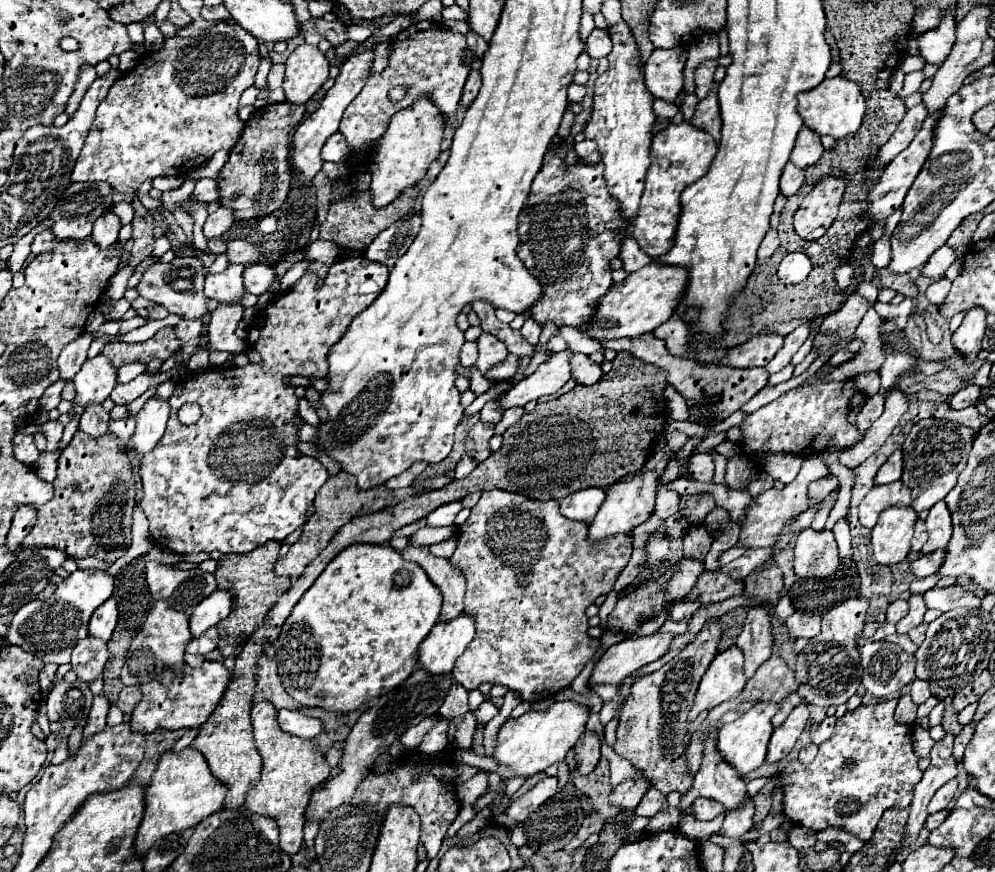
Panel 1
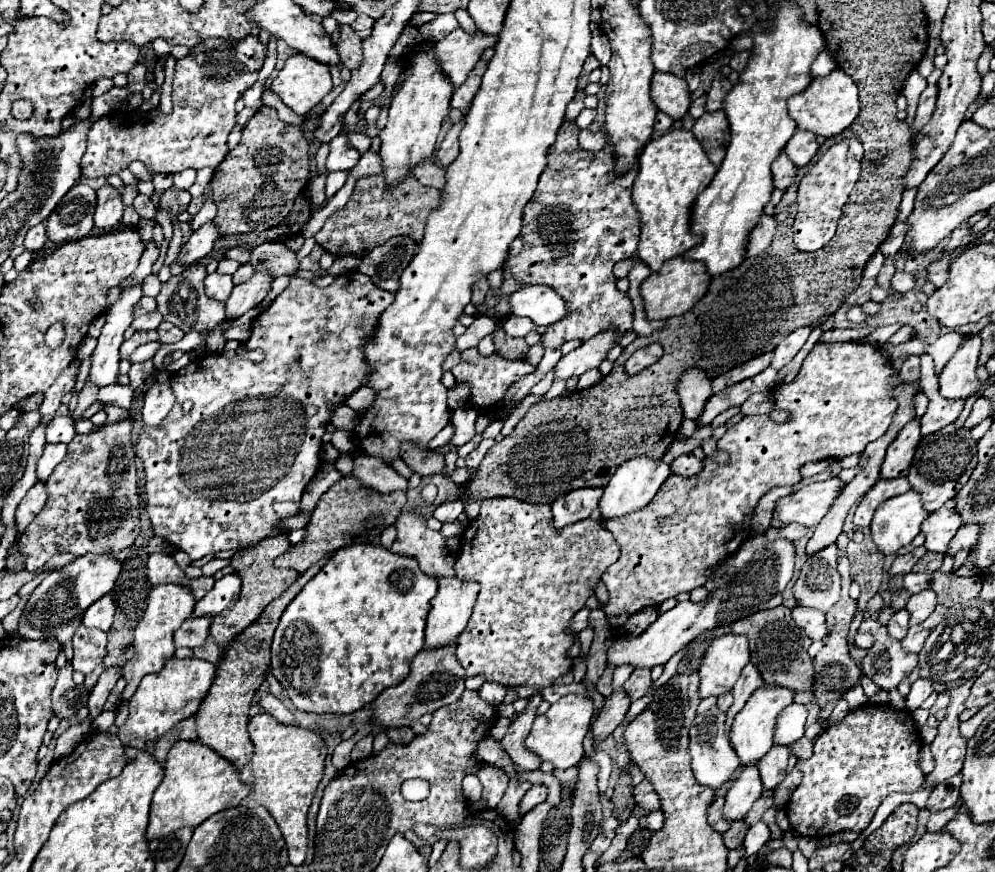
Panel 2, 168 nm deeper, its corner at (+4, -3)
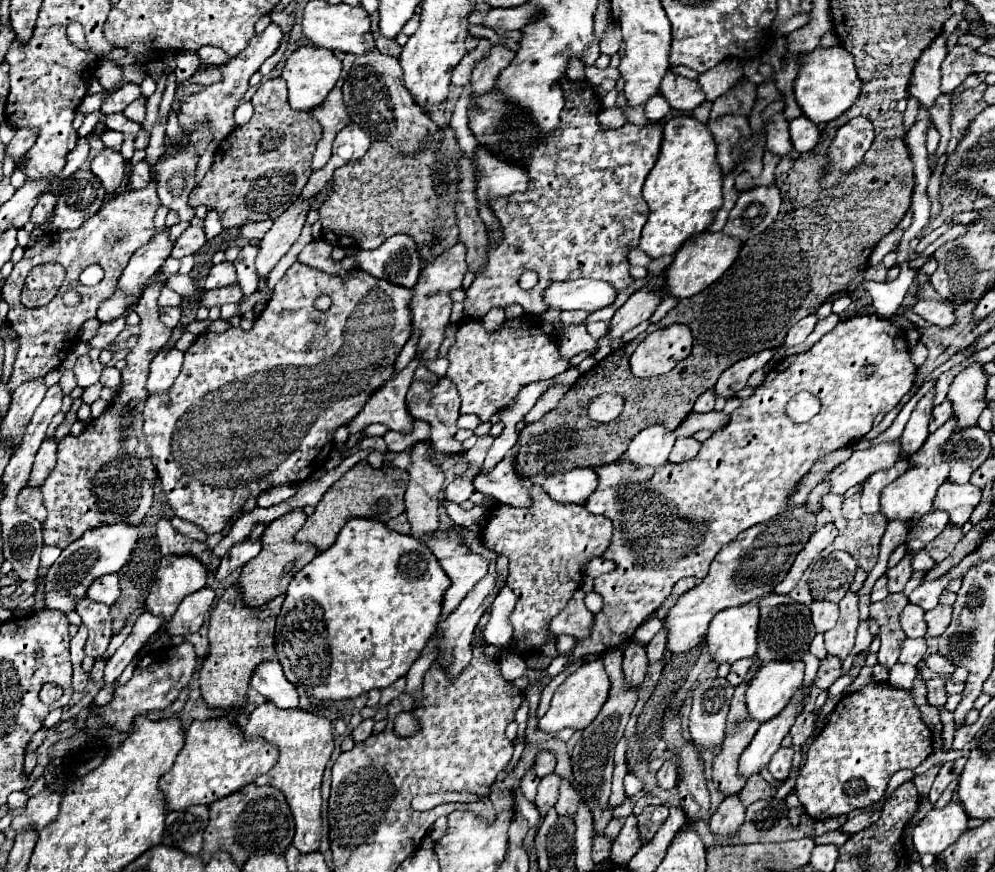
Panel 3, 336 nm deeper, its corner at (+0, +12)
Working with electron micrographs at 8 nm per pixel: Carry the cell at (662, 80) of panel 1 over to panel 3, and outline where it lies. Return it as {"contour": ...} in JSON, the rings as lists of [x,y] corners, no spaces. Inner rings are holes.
{"contour":[[[670,70],[662,78],[658,90],[668,100],[668,104],[672,108],[682,110],[682,112],[692,112],[694,108],[698,108],[706,100],[706,94],[702,92],[702,88],[696,80],[676,76]]]}

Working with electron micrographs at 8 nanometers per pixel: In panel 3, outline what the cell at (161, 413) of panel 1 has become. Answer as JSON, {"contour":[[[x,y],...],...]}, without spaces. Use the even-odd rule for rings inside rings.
{"contour":[[[176,348],[162,350],[154,356],[150,364],[150,376],[148,376],[148,392],[164,392],[174,384],[178,372],[182,368],[182,352]]]}

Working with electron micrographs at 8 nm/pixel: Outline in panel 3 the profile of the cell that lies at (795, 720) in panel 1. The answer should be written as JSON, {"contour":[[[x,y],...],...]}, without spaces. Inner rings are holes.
{"contour":[[[780,748],[780,750],[772,756],[772,760],[770,760],[770,764],[768,764],[768,770],[770,770],[770,774],[772,774],[778,782],[784,782],[784,780],[788,778],[790,768],[792,768],[792,756],[794,756],[794,750],[792,750],[792,748]]]}

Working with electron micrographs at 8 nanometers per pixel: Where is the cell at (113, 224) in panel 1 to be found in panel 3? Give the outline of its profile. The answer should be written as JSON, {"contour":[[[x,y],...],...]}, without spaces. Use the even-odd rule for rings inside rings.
{"contour":[[[104,148],[102,152],[96,154],[96,158],[90,162],[90,170],[102,180],[104,188],[108,194],[116,192],[116,188],[122,184],[124,180],[124,172],[126,172],[126,160],[122,158],[122,154],[118,150],[110,150]]]}

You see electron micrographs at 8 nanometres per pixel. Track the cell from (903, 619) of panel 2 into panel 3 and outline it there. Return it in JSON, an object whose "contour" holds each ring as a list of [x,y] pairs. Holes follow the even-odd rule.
{"contour":[[[908,604],[904,608],[904,612],[900,614],[900,624],[902,624],[908,638],[924,638],[924,634],[926,634],[924,610],[914,604]]]}

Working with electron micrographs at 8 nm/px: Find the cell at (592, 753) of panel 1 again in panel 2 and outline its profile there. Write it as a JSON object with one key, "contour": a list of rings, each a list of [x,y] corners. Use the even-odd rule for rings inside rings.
{"contour":[[[622,689],[614,691],[606,699],[600,715],[592,723],[592,739],[594,739],[594,743],[600,743],[600,741],[604,741],[604,739],[608,739],[612,735],[612,731],[622,723],[628,707],[630,707],[630,699],[626,699],[626,693]]]}

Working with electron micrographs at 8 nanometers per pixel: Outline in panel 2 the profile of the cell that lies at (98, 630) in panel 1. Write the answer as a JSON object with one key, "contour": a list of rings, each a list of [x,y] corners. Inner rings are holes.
{"contour":[[[106,595],[106,599],[102,599],[102,603],[94,603],[94,607],[90,607],[90,611],[86,611],[86,619],[82,619],[82,623],[86,627],[96,627],[102,631],[108,631],[112,625],[112,617],[114,617],[114,601],[110,595]]]}

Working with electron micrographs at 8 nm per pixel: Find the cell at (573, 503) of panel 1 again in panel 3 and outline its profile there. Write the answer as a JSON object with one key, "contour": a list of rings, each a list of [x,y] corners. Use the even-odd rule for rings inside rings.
{"contour":[[[574,468],[572,472],[558,472],[558,474],[540,472],[526,480],[534,486],[540,486],[554,500],[574,504],[584,504],[598,484],[598,476],[592,468]]]}

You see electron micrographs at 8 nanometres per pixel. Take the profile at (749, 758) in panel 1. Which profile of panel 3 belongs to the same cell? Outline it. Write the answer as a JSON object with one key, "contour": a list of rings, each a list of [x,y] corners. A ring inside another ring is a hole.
{"contour":[[[802,660],[764,662],[746,690],[746,704],[750,716],[758,722],[774,718],[790,702],[794,688],[800,688],[802,678]]]}

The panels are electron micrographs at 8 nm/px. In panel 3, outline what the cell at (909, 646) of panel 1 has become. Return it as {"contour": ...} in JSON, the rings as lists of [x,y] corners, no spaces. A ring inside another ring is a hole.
{"contour":[[[938,604],[934,610],[928,610],[926,612],[926,622],[928,622],[926,636],[940,636],[940,632],[948,628],[950,620],[952,620],[952,606]]]}

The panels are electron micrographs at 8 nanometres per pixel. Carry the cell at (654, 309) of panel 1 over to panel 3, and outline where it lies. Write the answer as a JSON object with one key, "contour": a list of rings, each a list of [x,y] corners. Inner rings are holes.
{"contour":[[[704,232],[686,240],[682,248],[676,252],[674,264],[666,272],[666,282],[670,282],[670,294],[676,298],[690,298],[702,292],[734,264],[740,248],[742,240],[736,240],[724,232]]]}

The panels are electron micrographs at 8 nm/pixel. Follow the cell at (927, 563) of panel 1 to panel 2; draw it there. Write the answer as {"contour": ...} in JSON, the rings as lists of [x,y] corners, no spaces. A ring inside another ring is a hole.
{"contour":[[[962,525],[960,529],[958,529],[958,533],[954,535],[954,539],[950,541],[950,547],[948,547],[948,551],[946,551],[946,555],[956,555],[956,553],[960,553],[960,551],[964,551],[964,549],[970,549],[974,543],[976,543],[976,539],[978,539],[978,527],[970,527],[970,525]]]}

